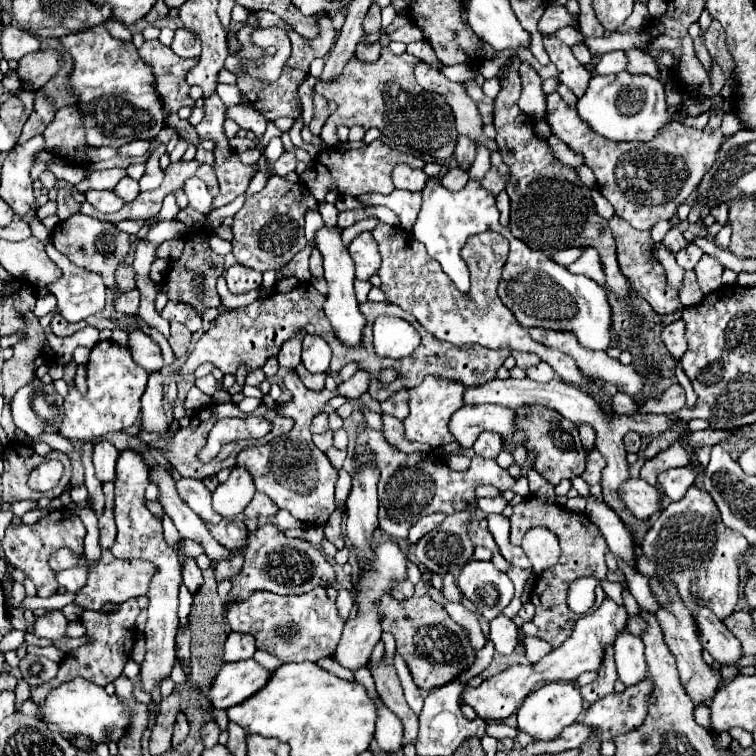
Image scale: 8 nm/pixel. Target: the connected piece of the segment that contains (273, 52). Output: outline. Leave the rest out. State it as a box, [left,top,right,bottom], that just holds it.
[245,28,291,82]

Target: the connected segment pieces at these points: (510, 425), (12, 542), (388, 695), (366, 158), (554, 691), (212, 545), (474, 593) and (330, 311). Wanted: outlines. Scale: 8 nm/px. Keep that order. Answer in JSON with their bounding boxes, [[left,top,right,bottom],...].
[[451,404,517,448],[3,508,85,596],[369,658,419,746],[307,140,425,200],[517,682,583,740],[149,464,229,562],[457,560,515,620],[315,226,365,346]]

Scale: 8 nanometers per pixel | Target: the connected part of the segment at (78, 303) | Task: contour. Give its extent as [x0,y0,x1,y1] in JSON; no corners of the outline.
[45,242,107,322]

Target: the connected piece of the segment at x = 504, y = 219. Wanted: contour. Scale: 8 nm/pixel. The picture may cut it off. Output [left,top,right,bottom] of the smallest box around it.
[497,190,509,226]

